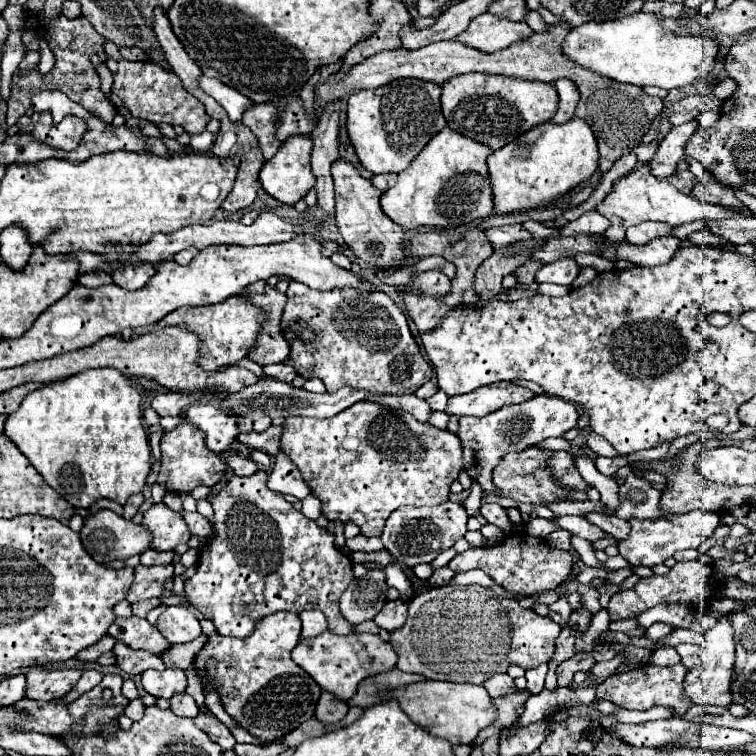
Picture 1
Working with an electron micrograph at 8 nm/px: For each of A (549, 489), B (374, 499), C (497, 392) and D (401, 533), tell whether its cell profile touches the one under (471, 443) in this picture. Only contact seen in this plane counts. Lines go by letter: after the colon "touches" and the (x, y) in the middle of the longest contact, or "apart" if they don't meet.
A: touches (502, 457)
B: touches (461, 450)
C: touches (498, 409)
D: touches (479, 484)

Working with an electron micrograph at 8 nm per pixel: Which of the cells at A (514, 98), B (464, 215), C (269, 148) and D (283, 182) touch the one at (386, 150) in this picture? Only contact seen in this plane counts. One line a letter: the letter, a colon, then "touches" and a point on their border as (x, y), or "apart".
A: touches (441, 107)
B: touches (422, 149)
C: apart
D: apart

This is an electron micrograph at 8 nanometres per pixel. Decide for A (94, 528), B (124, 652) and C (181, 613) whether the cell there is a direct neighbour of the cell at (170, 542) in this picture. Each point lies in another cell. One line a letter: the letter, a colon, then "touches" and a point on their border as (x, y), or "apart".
A: touches (150, 531)
B: apart
C: apart

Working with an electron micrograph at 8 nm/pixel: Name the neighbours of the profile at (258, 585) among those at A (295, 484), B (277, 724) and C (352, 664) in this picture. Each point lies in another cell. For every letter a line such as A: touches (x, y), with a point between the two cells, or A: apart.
A: touches (269, 486)
B: touches (256, 623)
C: touches (339, 634)

